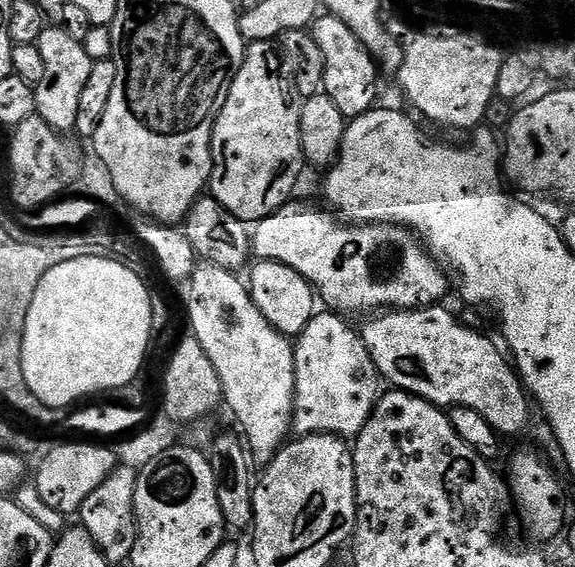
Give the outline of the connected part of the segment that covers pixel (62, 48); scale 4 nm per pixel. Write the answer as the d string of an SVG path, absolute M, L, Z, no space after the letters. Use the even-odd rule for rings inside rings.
M61 27L43 29L37 47L44 59L44 79L34 86L37 116L42 117L44 123L53 129L73 130L76 111L80 111L80 91L84 91L88 83L88 75L92 75L95 61L89 57L83 42L72 39L72 35L68 35L68 31Z

